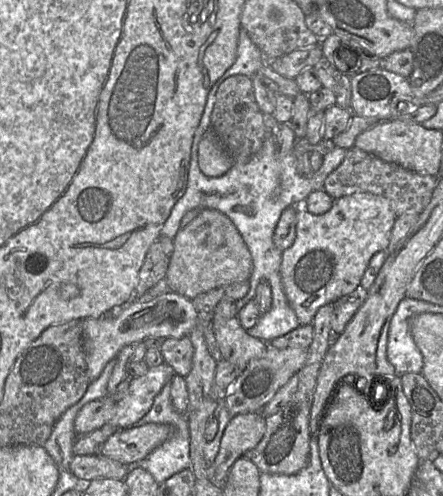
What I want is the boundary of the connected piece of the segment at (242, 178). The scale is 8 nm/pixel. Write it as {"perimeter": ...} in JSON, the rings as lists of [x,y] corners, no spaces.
{"perimeter":[[[241,28],[236,61],[211,88],[200,123],[194,134],[186,190],[173,206],[160,235],[174,239],[180,229],[183,216],[193,209],[209,208],[225,214],[239,231],[251,254],[253,269],[249,278],[249,289],[256,289],[257,285],[262,281],[267,282],[271,287],[272,303],[270,309],[258,318],[257,323],[252,328],[246,330],[252,337],[269,343],[271,340],[281,337],[300,326],[282,285],[280,274],[282,251],[273,242],[273,234],[278,220],[286,208],[291,206],[295,206],[297,209],[301,208],[311,192],[323,189],[325,179],[342,163],[347,149],[332,147],[324,155],[321,168],[314,172],[311,177],[303,177],[297,172],[297,158],[293,160],[293,157],[287,154],[282,159],[279,159],[277,157],[276,142],[268,139],[268,132],[265,131],[265,140],[261,150],[248,162],[244,164],[234,163],[231,169],[220,177],[207,177],[201,172],[198,165],[198,147],[204,134],[210,130],[211,113],[218,87],[224,80],[234,75],[241,74],[253,77],[264,64],[269,64],[269,61],[264,58],[262,51],[254,44],[248,33]]]}

